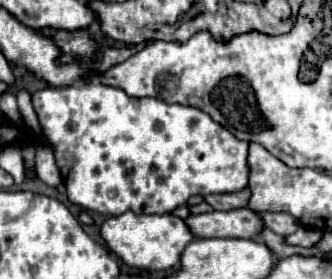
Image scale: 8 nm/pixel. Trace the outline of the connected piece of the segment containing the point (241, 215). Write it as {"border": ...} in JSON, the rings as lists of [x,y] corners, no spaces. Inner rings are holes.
{"border":[[[251,209],[211,211],[211,213],[201,213],[201,215],[189,215],[185,223],[195,237],[255,239],[259,231],[263,229],[263,221]]]}

